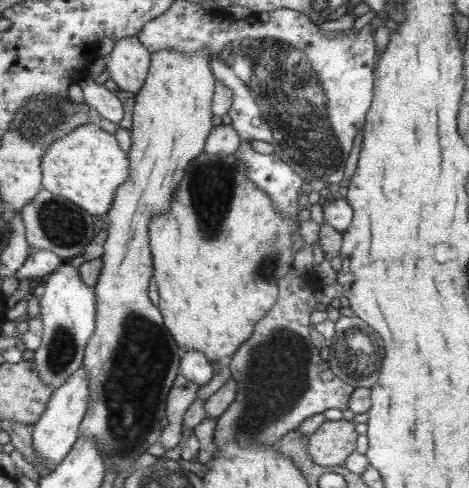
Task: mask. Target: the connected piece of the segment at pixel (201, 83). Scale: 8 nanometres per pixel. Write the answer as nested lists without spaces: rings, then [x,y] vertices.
[[[165,48],[165,50],[159,50],[151,53],[151,64],[149,68],[149,74],[147,80],[134,97],[133,111],[132,111],[132,123],[129,128],[132,133],[133,142],[130,148],[127,150],[127,156],[130,162],[130,175],[128,179],[123,182],[121,187],[114,193],[114,200],[110,211],[107,214],[107,237],[102,245],[102,256],[100,260],[102,262],[102,270],[99,273],[98,282],[95,283],[94,292],[97,300],[96,319],[94,320],[94,333],[90,336],[89,342],[86,343],[85,354],[83,355],[82,367],[87,370],[87,377],[90,382],[90,400],[88,404],[88,410],[85,418],[82,420],[81,426],[79,426],[78,438],[81,436],[87,436],[89,440],[97,440],[99,442],[99,452],[102,453],[102,460],[105,461],[106,470],[113,470],[113,472],[121,472],[132,468],[135,461],[147,452],[147,448],[152,444],[157,443],[159,438],[159,432],[161,432],[161,424],[159,420],[164,417],[165,402],[173,384],[174,378],[178,374],[179,363],[183,356],[184,350],[180,349],[177,342],[170,335],[167,330],[161,316],[161,312],[158,307],[155,307],[149,296],[147,296],[147,286],[149,278],[153,276],[153,254],[150,253],[149,244],[149,225],[150,221],[156,215],[163,215],[170,210],[171,199],[174,196],[175,190],[178,188],[179,181],[183,179],[185,175],[186,167],[189,166],[196,156],[203,153],[203,144],[206,144],[206,139],[209,138],[211,131],[211,111],[209,108],[213,108],[211,104],[211,96],[214,96],[213,92],[213,75],[214,72],[210,68],[210,53],[207,48],[203,50],[195,50],[191,56],[187,56],[186,53],[177,52],[177,50],[171,50],[171,48]]]

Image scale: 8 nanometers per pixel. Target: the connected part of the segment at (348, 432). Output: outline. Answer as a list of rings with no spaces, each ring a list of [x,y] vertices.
[[[323,421],[309,436],[308,454],[318,466],[336,469],[343,466],[343,460],[355,450],[355,426],[353,422]]]

